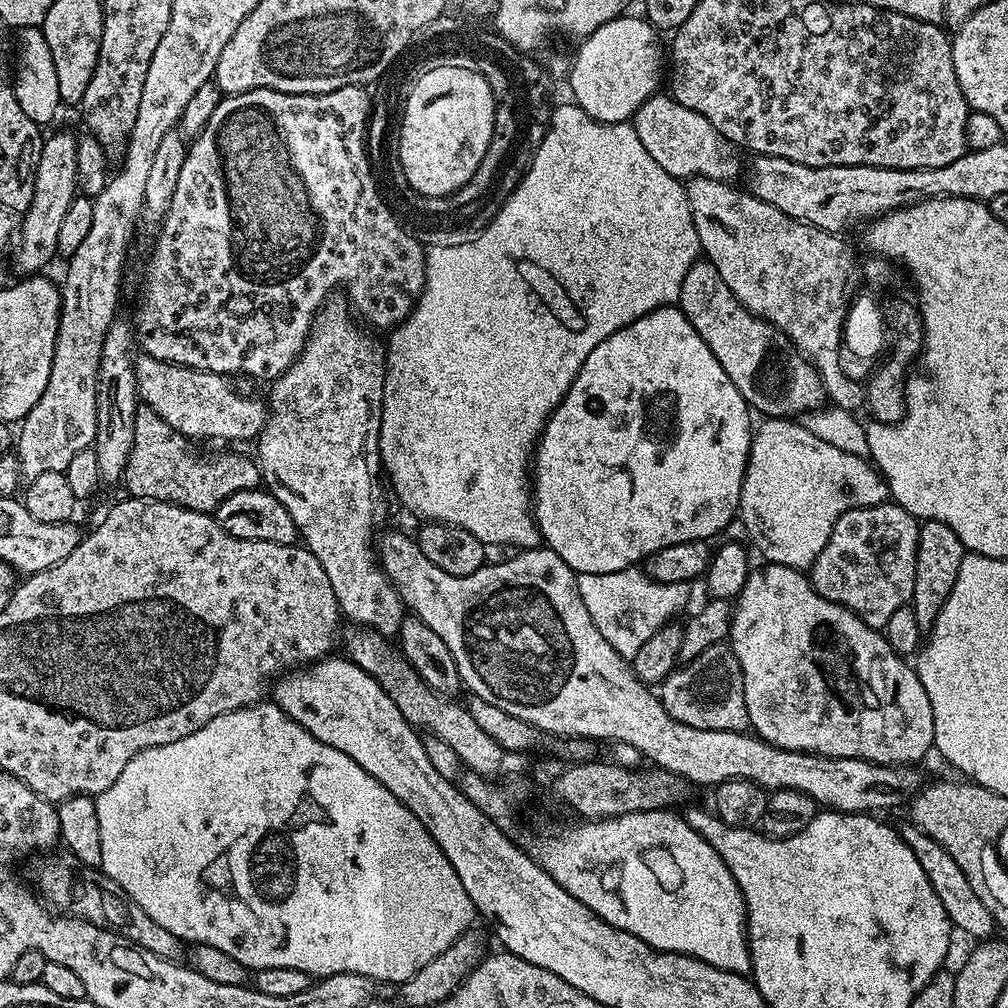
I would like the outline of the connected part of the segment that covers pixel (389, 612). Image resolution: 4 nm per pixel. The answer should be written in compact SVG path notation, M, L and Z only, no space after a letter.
M325 303L317 312L308 340L295 362L277 380L271 381L272 389L266 395L264 428L258 437L260 475L263 487L290 510L303 547L322 562L322 570L326 570L326 578L334 586L334 598L341 613L347 619L349 616L353 625L367 626L392 638L400 631L406 609L398 590L381 568L374 547L376 527L388 516L380 463L386 352L381 341L379 344L374 337L367 336L372 334L357 323L347 303L332 303Z

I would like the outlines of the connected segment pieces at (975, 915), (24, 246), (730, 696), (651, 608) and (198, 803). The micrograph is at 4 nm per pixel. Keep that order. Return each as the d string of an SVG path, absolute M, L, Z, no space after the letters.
M905 822L904 825L899 825L898 831L906 842L906 846L910 846L910 850L914 850L926 878L930 878L930 886L934 886L934 892L941 899L943 909L946 910L948 920L951 921L953 927L957 931L962 930L974 937L974 940L989 939L996 928L995 920L986 906L982 904L982 900L978 898L978 894L971 889L970 882L966 880L966 874L962 873L958 867L958 862L951 858L950 854L938 845L938 842L934 842L934 838L930 838L930 834L926 834L915 824Z
M68 132L52 135L41 143L39 160L35 168L34 196L27 211L21 217L18 235L12 252L12 267L17 275L29 276L39 273L46 262L56 256L59 227L63 215L70 210L70 202L78 195L76 167L78 167L77 137Z
M727 643L710 646L706 650L702 650L702 654L698 654L698 658L681 663L676 671L669 674L664 679L664 683L659 685L658 695L664 704L664 709L670 714L670 718L674 718L686 726L694 726L694 730L742 732L749 727L742 666L738 662L734 650Z
M637 567L624 568L610 574L579 573L576 585L599 633L606 638L616 653L631 660L638 649L660 629L669 623L680 608L684 607L694 590L686 582L662 583L653 580Z
M261 702L250 708L218 714L218 718L194 730L194 734L178 738L178 742L142 750L126 762L126 770L122 770L118 780L95 797L95 801L102 834L100 868L106 875L114 878L114 882L118 882L118 886L122 886L122 890L126 890L126 894L162 926L162 930L170 930L170 934L193 945L214 946L230 954L244 970L286 966L290 970L302 970L313 978L339 972L367 973L372 970L368 968L415 970L438 958L442 950L473 927L472 919L478 916L462 882L458 882L458 874L454 874L454 866L450 866L446 854L442 854L434 838L430 838L426 826L422 826L422 822L418 822L418 818L414 818L414 814L410 814L378 778L366 774L366 770L362 770L358 762L346 758L342 750L318 742L314 734L298 726L298 722L291 720L274 702Z

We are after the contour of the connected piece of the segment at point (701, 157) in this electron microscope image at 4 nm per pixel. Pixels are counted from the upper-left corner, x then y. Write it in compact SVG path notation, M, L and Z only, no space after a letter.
M668 94L651 96L636 112L634 127L642 146L650 150L650 158L666 170L666 174L675 176L681 182L687 182L694 176L705 176L711 180L735 181L740 168L732 157L733 145L724 139L702 114L682 106Z

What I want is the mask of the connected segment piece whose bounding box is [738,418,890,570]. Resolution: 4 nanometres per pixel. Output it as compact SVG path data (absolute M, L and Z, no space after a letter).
M764 418L755 425L752 433L752 449L748 451L748 468L744 471L738 512L784 512L784 560L780 564L791 568L808 570L811 569L813 562L818 558L818 554L822 554L822 546L826 546L826 542L834 530L834 522L838 522L838 518L842 518L842 514L846 514L848 510L854 510L855 508L865 508L866 506L885 503L889 496L888 481L880 475L879 471L865 457L846 454L846 450L838 450L837 447L822 442L821 438L818 438L815 434L810 434L809 430L804 429L802 424L795 419Z

